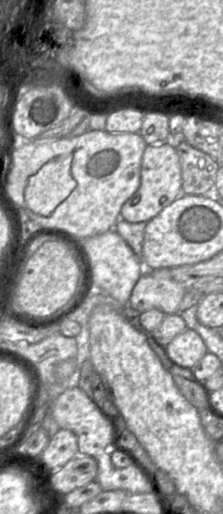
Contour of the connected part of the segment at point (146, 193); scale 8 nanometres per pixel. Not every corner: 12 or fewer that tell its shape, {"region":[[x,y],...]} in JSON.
{"region":[[174,139],[147,144],[120,219],[148,222],[182,194]]}

